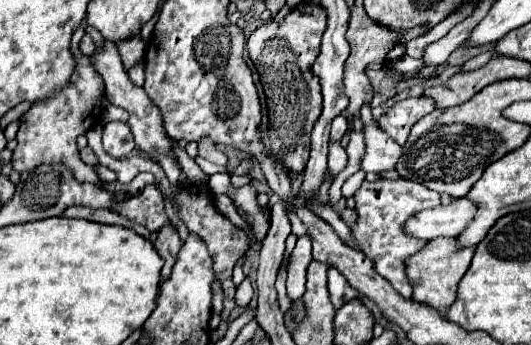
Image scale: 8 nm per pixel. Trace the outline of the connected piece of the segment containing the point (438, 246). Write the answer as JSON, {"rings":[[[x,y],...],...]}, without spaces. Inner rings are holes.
{"rings":[[[437,237],[427,243],[425,249],[421,249],[417,255],[407,259],[407,279],[413,285],[413,299],[427,303],[435,307],[437,311],[445,313],[453,301],[457,299],[457,285],[461,277],[467,273],[469,263],[475,255],[475,245],[461,249],[457,245],[457,239],[453,237]]]}

